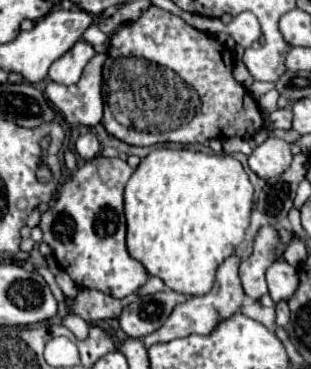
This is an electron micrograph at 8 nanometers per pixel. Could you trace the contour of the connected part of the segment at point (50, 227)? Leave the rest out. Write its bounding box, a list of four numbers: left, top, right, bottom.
[39,157,147,297]

